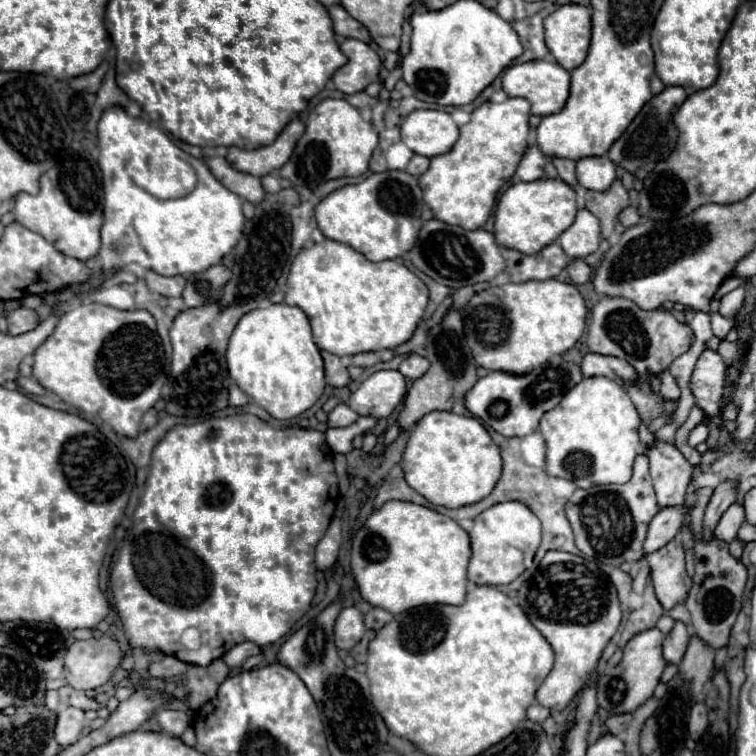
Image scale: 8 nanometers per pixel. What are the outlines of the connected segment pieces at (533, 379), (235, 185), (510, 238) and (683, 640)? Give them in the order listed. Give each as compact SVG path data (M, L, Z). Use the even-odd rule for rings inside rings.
M552 357L550 365L534 369L524 377L512 373L488 373L466 395L466 409L504 437L526 437L538 429L542 415L554 409L562 397L582 381L580 367L562 357Z
M210 157L208 159L208 167L212 171L212 175L226 187L232 189L236 195L244 197L246 201L258 205L260 201L266 199L264 187L260 177L254 177L250 173L242 173L236 171L224 157Z
M540 179L532 183L510 185L496 207L494 237L496 243L508 249L516 249L524 255L536 255L550 243L554 243L576 217L576 193L560 179Z
M676 621L674 629L664 639L664 659L668 663L676 663L678 665L682 661L684 653L686 653L688 643L690 643L688 627L682 621Z

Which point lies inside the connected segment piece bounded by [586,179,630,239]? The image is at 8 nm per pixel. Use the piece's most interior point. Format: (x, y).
(605, 206)

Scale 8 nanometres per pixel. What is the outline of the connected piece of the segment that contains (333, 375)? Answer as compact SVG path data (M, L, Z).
M322 353L324 357L324 363L326 363L326 383L336 387L336 389L342 389L342 387L348 387L350 385L350 375L348 375L348 369L342 365L340 357L332 355L332 353Z

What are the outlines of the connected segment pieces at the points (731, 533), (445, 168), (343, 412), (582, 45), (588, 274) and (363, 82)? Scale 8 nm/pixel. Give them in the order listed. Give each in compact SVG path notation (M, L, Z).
M730 505L728 511L722 515L722 519L714 531L714 537L724 541L724 543L730 543L736 539L736 533L738 533L742 523L744 523L744 507L742 505Z
M514 97L504 103L486 101L474 109L472 119L460 127L456 145L430 161L428 171L420 177L424 189L424 203L432 209L434 217L460 225L462 229L480 229L494 207L498 189L514 175L530 135L530 103Z
M340 403L340 405L336 405L336 407L330 411L330 415L328 415L328 425L330 425L330 427L348 427L348 425L352 425L356 419L358 419L358 415L356 415L348 405Z
M568 3L544 19L546 45L554 59L568 71L584 63L592 35L590 7Z
M574 259L568 265L568 275L570 275L572 283L582 285L582 283L586 283L586 281L592 279L592 267L588 267L582 259Z
M344 39L340 49L348 57L348 63L340 67L332 77L338 91L354 95L380 79L382 61L370 45L356 39Z

